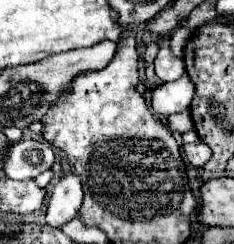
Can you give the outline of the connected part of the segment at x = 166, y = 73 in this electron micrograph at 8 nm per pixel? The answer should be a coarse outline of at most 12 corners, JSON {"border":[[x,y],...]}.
{"border":[[161,47],[155,75],[167,83],[185,75],[183,61]]}

